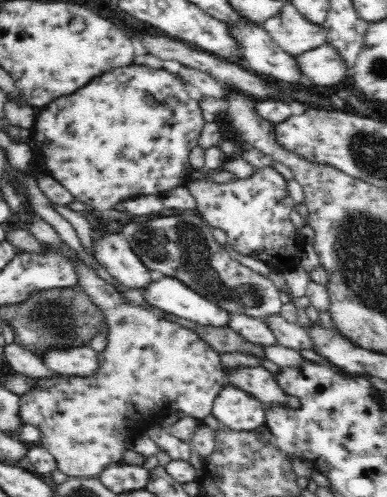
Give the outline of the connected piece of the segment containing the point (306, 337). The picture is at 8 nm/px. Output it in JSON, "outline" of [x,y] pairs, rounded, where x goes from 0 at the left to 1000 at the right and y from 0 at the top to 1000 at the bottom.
{"outline":[[[726,636],[703,638],[690,644],[700,664],[716,674],[721,694],[755,700],[778,708],[778,704],[811,704],[819,710],[819,690],[804,678],[804,670],[767,650],[747,650]]]}

